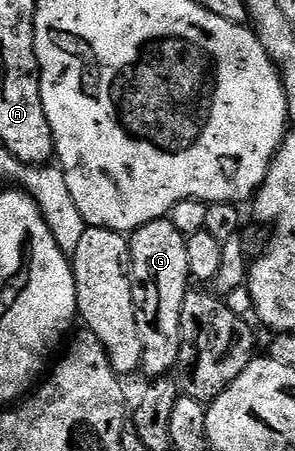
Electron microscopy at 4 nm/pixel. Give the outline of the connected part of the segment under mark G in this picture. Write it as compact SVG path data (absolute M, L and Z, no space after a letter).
M167 218L164 220L156 220L155 222L147 222L141 228L136 228L128 237L129 242L129 277L131 278L131 298L135 302L135 326L139 330L139 342L142 346L140 371L146 372L149 378L165 378L170 375L169 372L173 367L178 367L179 361L182 359L179 354L179 314L183 314L183 302L185 296L191 290L191 277L187 270L187 237L179 230L175 230L175 226Z

